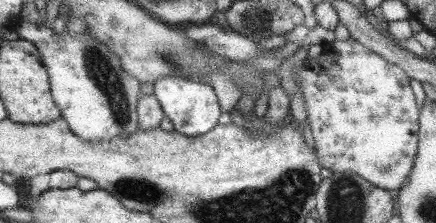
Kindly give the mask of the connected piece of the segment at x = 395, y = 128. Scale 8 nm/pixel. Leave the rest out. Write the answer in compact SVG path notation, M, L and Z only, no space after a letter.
M353 38L335 40L329 47L329 53L321 52L317 57L305 54L301 63L292 69L292 76L299 85L303 99L319 165L332 173L351 171L379 189L396 192L403 179L410 175L413 151L418 149L417 103L409 87L409 76L399 66L383 59Z

